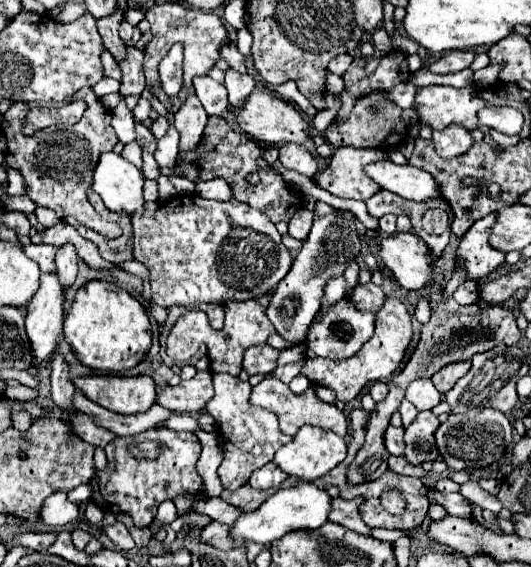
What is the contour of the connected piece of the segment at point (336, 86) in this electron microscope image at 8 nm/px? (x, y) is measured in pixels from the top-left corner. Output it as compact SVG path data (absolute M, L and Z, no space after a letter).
M330 71L326 74L326 90L332 94L339 94L344 89L345 84L342 77L337 76Z

